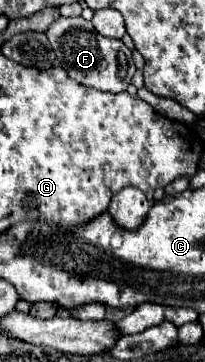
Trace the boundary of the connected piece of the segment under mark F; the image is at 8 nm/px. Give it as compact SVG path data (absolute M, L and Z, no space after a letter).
M58 18L48 30L46 36L50 40L52 50L56 52L58 62L68 72L68 76L84 86L102 90L102 92L124 92L126 86L132 82L136 66L132 62L132 52L124 46L122 40L100 36L92 22L78 18Z

